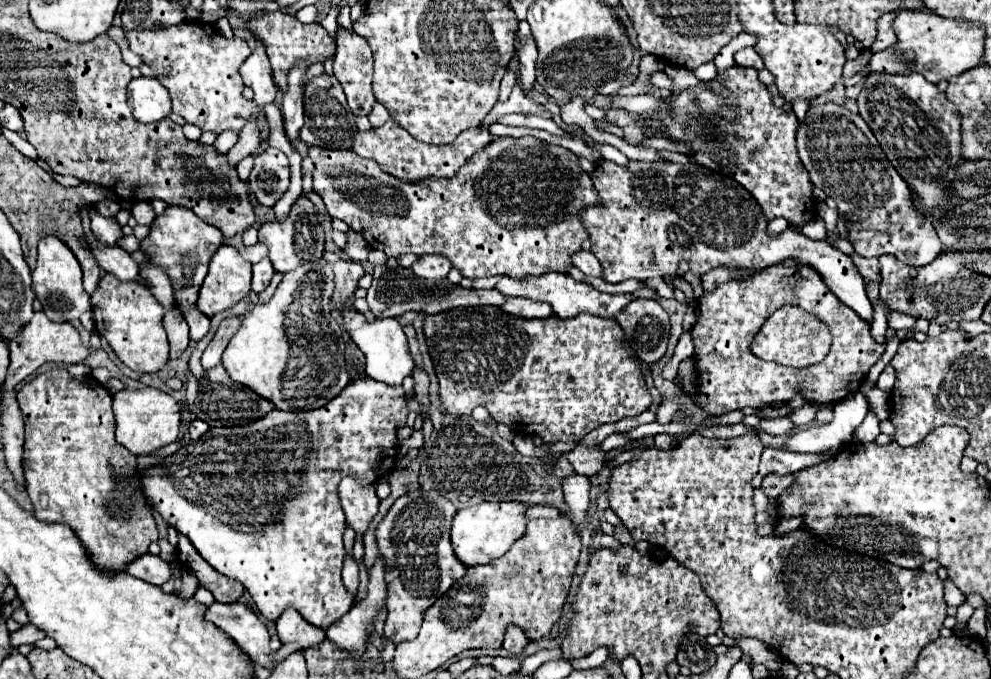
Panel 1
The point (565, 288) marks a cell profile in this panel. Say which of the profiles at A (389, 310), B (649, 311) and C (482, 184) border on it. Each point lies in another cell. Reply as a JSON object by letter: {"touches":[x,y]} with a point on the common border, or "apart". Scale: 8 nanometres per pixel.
{"A":{"touches":[499,291]},"B":{"touches":[625,307]},"C":{"touches":[534,276]}}

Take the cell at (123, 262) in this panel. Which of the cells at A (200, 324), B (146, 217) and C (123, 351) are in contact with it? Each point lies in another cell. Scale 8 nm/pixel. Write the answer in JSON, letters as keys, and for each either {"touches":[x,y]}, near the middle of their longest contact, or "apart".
{"A":"apart","B":"apart","C":{"touches":[126,280]}}

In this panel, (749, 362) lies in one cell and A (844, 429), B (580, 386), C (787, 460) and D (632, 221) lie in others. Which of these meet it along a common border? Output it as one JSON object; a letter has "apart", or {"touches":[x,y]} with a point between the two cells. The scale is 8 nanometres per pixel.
{"A":{"touches":[847,395]},"B":"apart","C":"apart","D":{"touches":[821,280]}}

